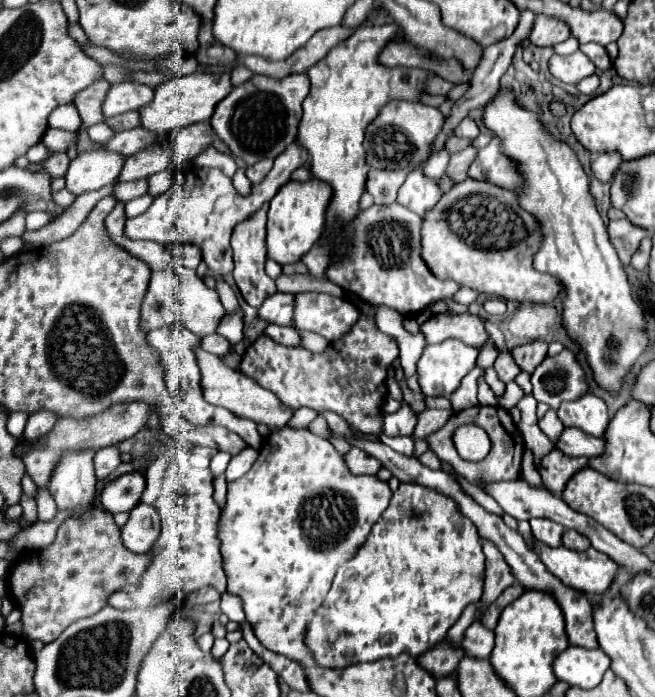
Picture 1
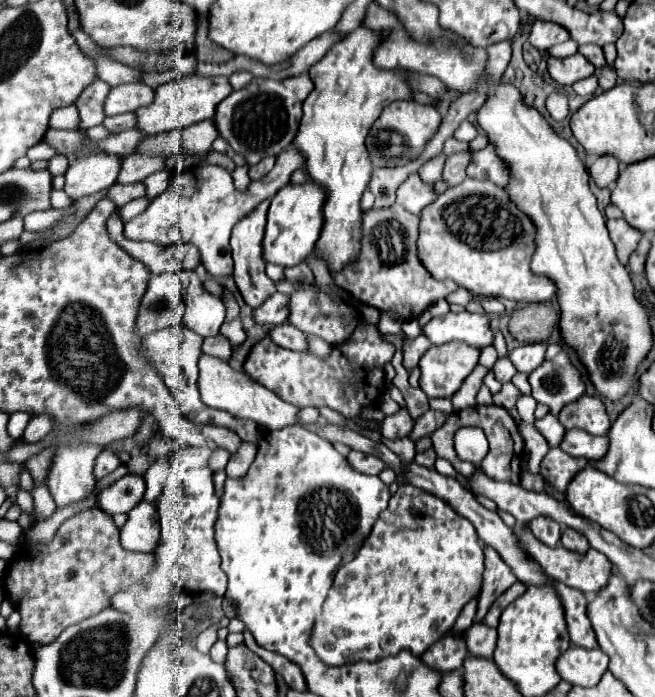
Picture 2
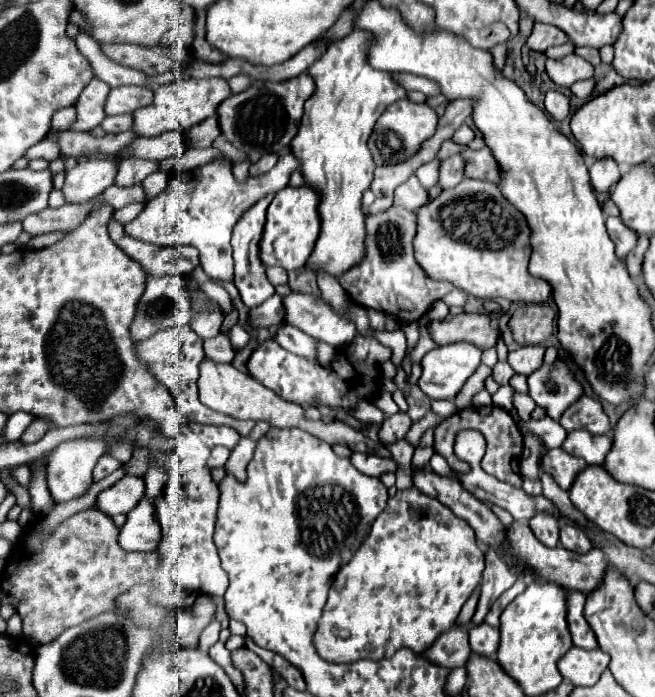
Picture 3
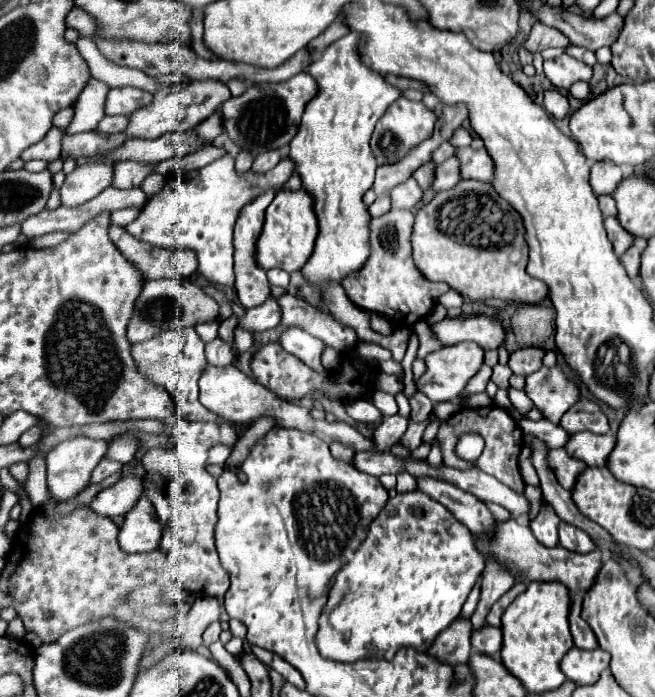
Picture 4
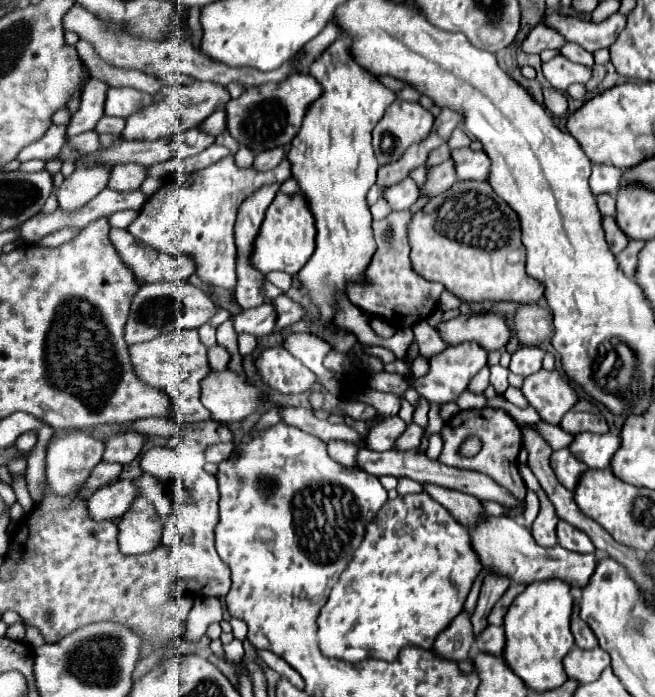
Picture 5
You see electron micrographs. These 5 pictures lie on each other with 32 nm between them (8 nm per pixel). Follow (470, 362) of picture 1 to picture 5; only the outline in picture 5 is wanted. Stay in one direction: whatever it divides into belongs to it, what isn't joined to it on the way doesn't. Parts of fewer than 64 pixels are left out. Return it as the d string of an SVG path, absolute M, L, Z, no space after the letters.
M462 342L458 346L448 346L442 352L428 358L430 370L426 376L414 380L414 388L418 390L420 396L424 396L436 404L456 402L458 396L466 390L468 382L486 366L486 356L488 356L488 352L482 346L478 346L476 342Z

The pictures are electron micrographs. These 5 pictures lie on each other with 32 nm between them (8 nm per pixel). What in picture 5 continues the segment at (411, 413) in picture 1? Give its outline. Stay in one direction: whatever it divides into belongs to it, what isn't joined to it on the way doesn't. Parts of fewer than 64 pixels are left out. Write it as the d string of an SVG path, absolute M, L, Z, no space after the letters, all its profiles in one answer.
M400 416L382 418L376 426L370 428L366 444L370 450L376 450L376 452L390 450L394 446L396 438L404 432L404 428L406 428L406 422Z

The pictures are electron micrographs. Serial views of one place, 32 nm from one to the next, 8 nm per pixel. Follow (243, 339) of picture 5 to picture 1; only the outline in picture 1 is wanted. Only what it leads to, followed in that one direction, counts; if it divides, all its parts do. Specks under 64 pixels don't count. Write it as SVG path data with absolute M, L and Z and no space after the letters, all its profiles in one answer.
M238 308L238 310L232 312L232 314L226 312L226 314L222 316L222 320L220 320L216 332L222 334L224 338L228 338L230 344L236 344L236 342L242 338L242 326L244 326L242 318L244 318L242 308Z

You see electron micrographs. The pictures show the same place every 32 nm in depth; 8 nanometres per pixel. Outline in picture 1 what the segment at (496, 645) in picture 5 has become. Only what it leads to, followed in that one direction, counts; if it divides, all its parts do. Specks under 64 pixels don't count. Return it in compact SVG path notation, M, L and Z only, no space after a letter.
M472 622L472 626L464 632L462 648L466 656L488 658L494 648L494 632L484 628L480 622Z

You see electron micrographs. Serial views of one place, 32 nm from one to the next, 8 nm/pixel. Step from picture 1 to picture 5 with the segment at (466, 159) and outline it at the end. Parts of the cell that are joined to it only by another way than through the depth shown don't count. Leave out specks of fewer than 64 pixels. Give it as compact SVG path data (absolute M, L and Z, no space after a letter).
M446 160L440 166L432 166L428 170L428 182L422 186L422 194L440 194L448 188L452 188L452 184L456 182L456 170L452 160Z

